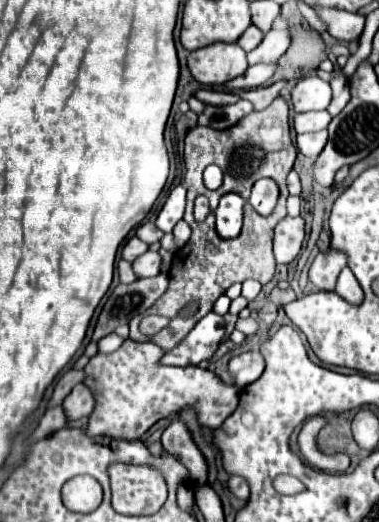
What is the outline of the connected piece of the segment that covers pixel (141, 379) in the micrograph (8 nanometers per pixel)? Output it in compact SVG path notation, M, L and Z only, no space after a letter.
M126 340L118 350L110 352L110 354L102 354L98 352L96 356L90 358L90 362L86 364L86 386L94 392L96 398L96 408L90 414L90 424L88 424L88 434L110 434L110 436L126 436L126 438L138 438L140 434L144 434L152 424L156 424L160 418L166 418L170 414L180 412L186 406L196 408L196 412L202 418L202 424L208 428L220 428L220 424L228 418L236 410L239 403L240 389L236 386L226 386L220 382L220 378L216 374L212 374L210 370L204 370L200 366L166 366L160 364L160 346L152 344L152 342L134 342L134 340Z

